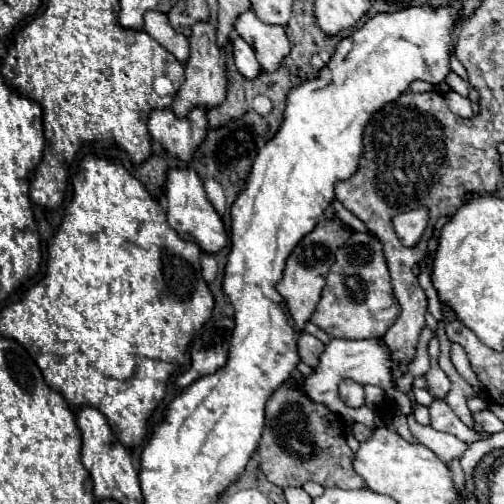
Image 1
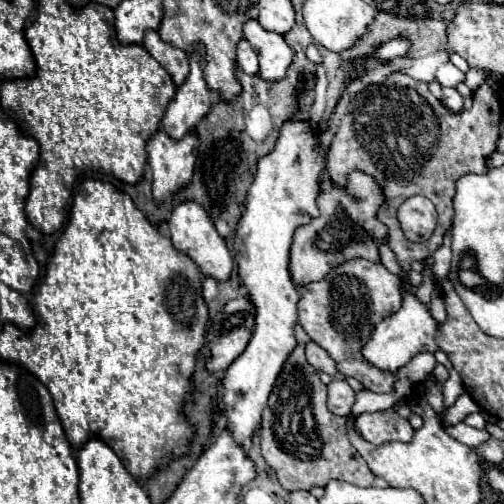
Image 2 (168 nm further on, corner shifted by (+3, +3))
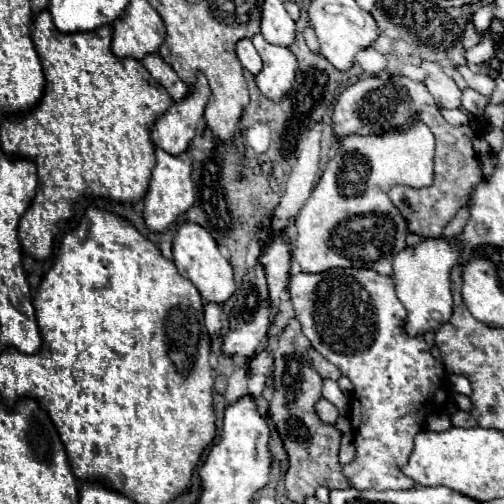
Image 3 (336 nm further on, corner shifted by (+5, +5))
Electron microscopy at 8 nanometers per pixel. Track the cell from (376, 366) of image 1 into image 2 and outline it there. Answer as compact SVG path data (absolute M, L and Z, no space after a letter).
M402 286L402 308L394 314L390 314L388 318L384 318L372 338L368 340L368 344L362 348L362 354L366 356L368 362L372 362L376 368L380 370L398 370L402 366L406 366L416 354L420 352L434 352L438 350L434 334L438 330L438 322L434 320L434 316L430 314L428 306L422 304L416 294L408 292Z

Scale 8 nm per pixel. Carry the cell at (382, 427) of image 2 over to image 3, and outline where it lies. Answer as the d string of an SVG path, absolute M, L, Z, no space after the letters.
M370 268L294 274L290 278L290 298L312 348L352 380L360 402L352 404L350 412L356 458L344 466L346 478L360 490L412 488L414 482L400 472L400 464L406 464L414 436L424 428L426 416L444 410L446 376L440 362L436 368L424 338L410 338L400 330L404 306L394 292L392 276L380 276Z

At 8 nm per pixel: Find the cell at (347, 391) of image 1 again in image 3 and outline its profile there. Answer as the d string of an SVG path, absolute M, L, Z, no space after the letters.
M320 398L318 400L318 404L316 404L316 412L318 412L318 416L320 416L320 420L324 420L324 422L336 422L338 420L338 408L332 404L332 402L328 402L326 398Z

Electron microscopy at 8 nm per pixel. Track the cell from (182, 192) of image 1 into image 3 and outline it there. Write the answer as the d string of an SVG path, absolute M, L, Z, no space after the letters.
M182 222L174 234L174 244L172 244L172 252L174 252L174 264L178 268L178 272L192 280L192 284L200 290L202 298L208 302L226 302L234 290L234 278L232 278L232 266L230 262L220 254L216 240L210 236L210 232L204 226L198 226L194 222Z

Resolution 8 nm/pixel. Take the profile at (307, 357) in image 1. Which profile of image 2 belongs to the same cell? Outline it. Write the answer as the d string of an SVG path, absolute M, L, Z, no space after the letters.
M308 342L308 344L306 344L306 358L308 358L308 362L310 362L314 368L318 368L320 372L330 374L332 378L338 376L338 370L336 370L334 360L332 360L332 358L328 356L328 352L326 352L324 348L320 348L316 342Z

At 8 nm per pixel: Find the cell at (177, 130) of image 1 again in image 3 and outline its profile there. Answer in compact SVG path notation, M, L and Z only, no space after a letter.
M156 148L156 166L150 176L148 192L144 198L144 220L152 232L166 230L180 214L184 214L194 204L194 184L192 184L192 158L188 152L172 156L162 148Z

